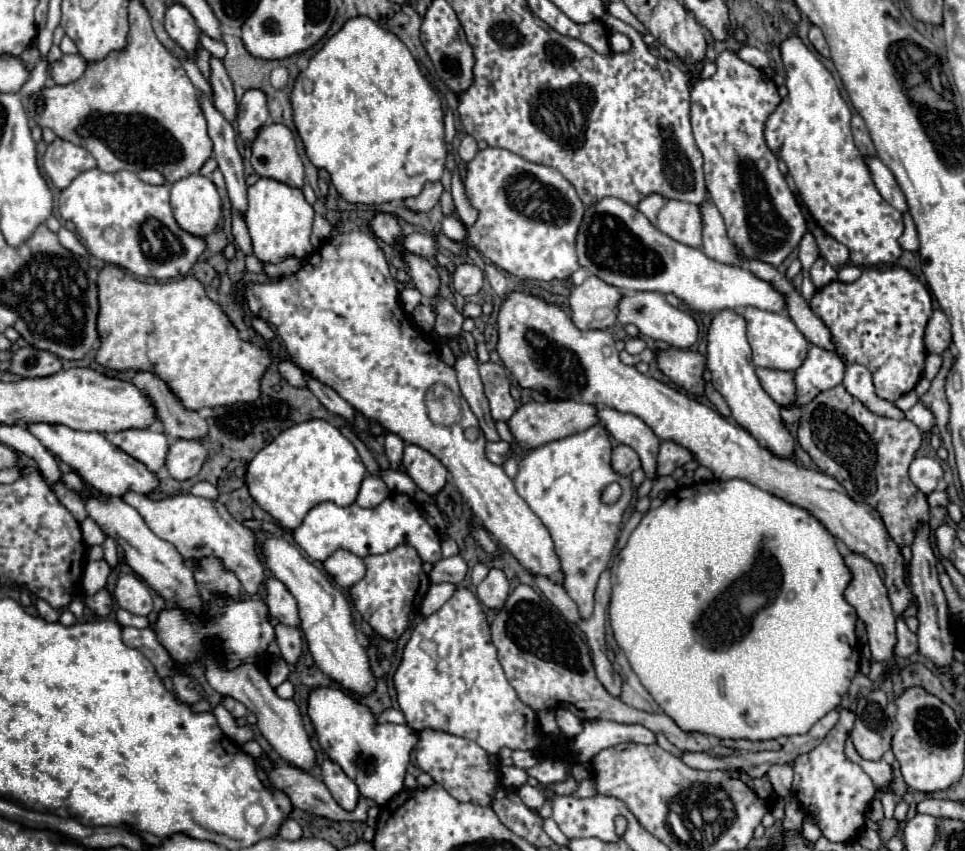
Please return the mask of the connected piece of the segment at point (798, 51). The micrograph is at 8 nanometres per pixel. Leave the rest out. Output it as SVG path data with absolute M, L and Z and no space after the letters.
M789 36L779 44L781 60L785 64L785 86L789 94L781 100L779 108L771 112L765 124L765 142L771 152L787 164L791 178L799 190L799 196L815 222L837 242L849 248L851 262L855 266L877 266L877 264L895 264L903 248L899 246L897 238L903 234L903 218L891 204L887 204L881 194L877 192L871 174L865 166L861 152L855 148L851 136L851 110L847 102L841 98L839 88L831 76L831 72L823 66L823 62L801 42L799 36Z

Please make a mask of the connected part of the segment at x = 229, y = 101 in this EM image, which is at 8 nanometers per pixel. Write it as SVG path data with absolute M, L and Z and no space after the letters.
M211 58L211 86L215 108L225 116L225 120L233 122L237 118L237 102L233 94L233 84L219 58Z

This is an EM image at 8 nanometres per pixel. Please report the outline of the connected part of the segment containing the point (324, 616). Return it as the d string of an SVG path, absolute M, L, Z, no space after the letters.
M277 536L267 538L263 546L263 556L273 576L281 580L297 600L301 630L305 634L305 640L319 670L327 674L333 682L341 684L341 688L351 694L359 696L371 694L375 690L375 676L371 672L367 650L357 640L357 630L351 616L351 604L343 596L343 592L333 584L333 580L325 572L315 568L295 544L287 542L285 538Z

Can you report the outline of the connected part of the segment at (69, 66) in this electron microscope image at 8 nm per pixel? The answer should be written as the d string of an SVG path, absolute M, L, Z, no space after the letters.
M65 54L59 62L53 62L51 68L51 76L57 84L71 84L75 80L79 80L85 72L85 60L77 54Z

